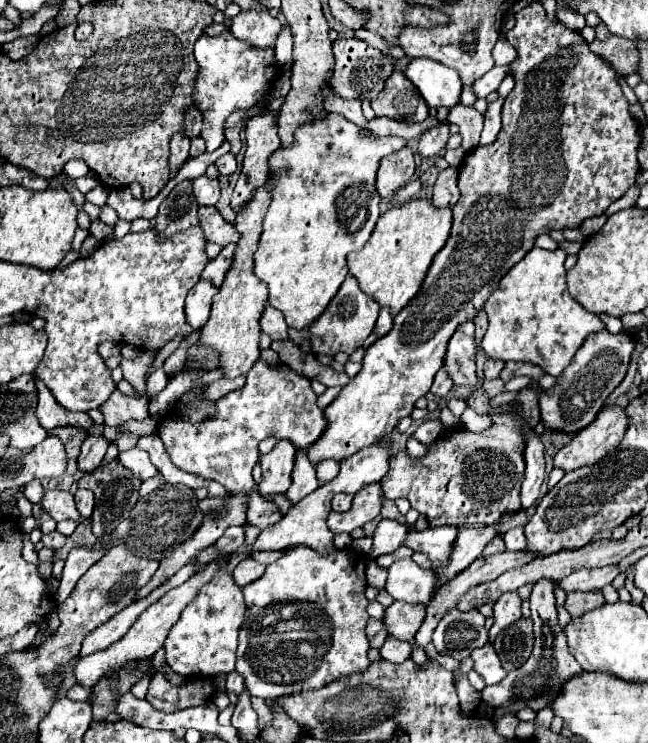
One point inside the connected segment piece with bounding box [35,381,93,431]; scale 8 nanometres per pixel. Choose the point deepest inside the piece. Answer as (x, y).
(49, 414)

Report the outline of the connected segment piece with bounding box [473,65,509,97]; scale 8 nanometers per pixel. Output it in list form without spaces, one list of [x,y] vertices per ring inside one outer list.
[[[501,65],[501,67],[493,67],[491,71],[487,71],[483,77],[479,77],[473,83],[473,89],[477,93],[477,97],[487,97],[489,93],[497,91],[501,81],[509,75],[509,65]]]

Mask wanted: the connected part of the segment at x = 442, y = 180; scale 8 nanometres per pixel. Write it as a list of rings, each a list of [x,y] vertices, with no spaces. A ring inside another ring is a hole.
[[[449,166],[439,173],[433,187],[432,203],[435,207],[453,207],[459,201],[460,192],[457,187],[457,178],[457,167]]]

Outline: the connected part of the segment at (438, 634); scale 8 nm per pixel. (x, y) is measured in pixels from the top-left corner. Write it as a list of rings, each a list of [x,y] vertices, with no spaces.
[[[447,611],[433,633],[435,649],[455,659],[469,657],[473,649],[483,647],[487,641],[485,617],[479,611]]]

